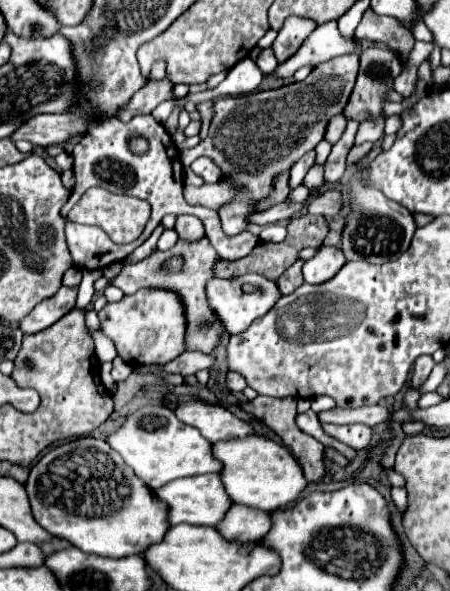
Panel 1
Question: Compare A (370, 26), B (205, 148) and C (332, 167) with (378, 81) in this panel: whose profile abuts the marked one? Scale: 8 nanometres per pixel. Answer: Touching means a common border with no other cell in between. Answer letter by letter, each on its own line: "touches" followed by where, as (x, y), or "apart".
A: touches (396, 54)
B: touches (354, 85)
C: touches (354, 119)

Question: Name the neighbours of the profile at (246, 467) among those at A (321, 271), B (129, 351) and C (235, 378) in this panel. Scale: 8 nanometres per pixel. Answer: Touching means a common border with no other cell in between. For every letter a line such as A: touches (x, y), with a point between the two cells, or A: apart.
A: apart
B: apart
C: apart

